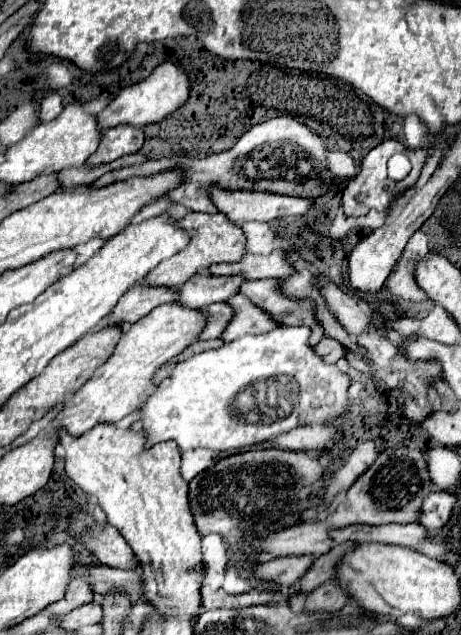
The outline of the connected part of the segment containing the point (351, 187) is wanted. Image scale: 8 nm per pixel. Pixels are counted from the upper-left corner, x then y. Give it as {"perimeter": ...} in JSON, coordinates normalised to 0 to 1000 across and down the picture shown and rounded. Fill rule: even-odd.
{"perimeter":[[[855,219],[829,222],[829,228],[811,231],[811,235],[790,247],[790,254],[785,254],[785,269],[781,269],[768,282],[755,285],[755,291],[751,291],[751,298],[746,298],[746,307],[742,307],[746,335],[751,335],[755,342],[777,342],[777,339],[794,339],[803,329],[837,332],[837,329],[842,329],[842,320],[850,320],[850,313],[859,313],[863,307],[872,307],[881,298],[889,298],[889,294],[902,288],[902,282],[911,279],[911,266],[915,266],[915,260],[920,260],[924,247],[928,247],[928,235],[889,238],[889,235],[881,235],[872,225],[863,225],[863,222],[855,222]],[[855,241],[876,241],[876,244],[889,250],[889,257],[894,257],[889,276],[885,276],[876,285],[863,285],[863,288],[850,285],[850,282],[837,276],[837,257],[842,257],[842,250],[846,250]]]}

